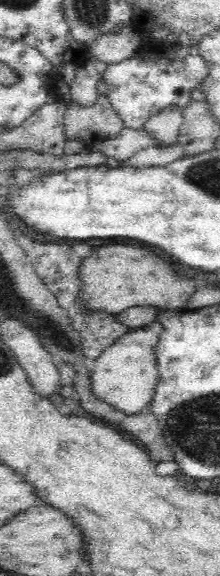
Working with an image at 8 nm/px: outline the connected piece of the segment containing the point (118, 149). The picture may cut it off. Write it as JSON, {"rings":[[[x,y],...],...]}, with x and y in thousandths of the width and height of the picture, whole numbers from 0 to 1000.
{"rings":[[[555,222],[518,241],[477,241],[455,248],[427,248],[405,260],[468,266],[536,280],[591,276],[623,262],[668,255],[718,253],[673,233],[636,224]]]}

